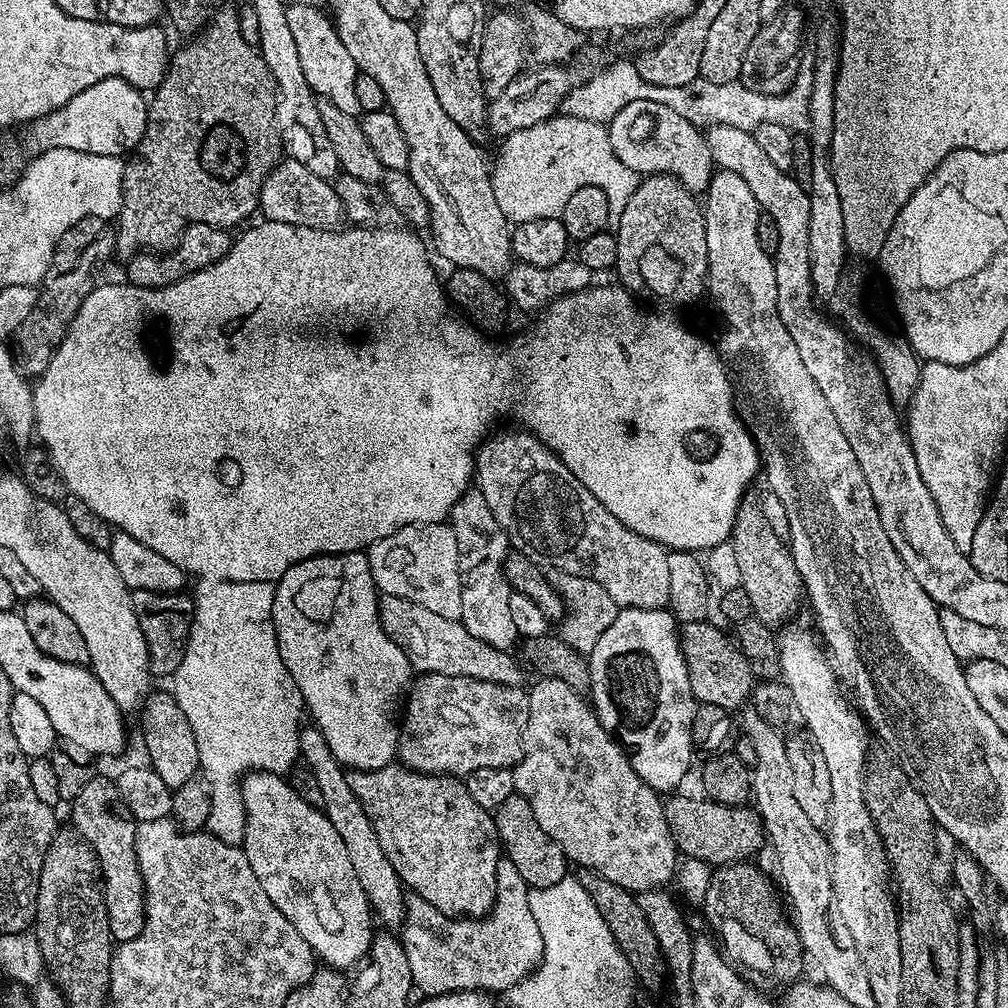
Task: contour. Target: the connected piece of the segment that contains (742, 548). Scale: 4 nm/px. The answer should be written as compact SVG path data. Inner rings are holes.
M745 498L740 501L730 542L738 557L740 582L750 596L755 619L776 626L779 620L786 619L799 606L800 600L802 604L806 589L798 574L798 566L794 566L791 548L784 538L774 534L759 499Z

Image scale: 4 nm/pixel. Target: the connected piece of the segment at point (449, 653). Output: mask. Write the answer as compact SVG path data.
M381 595L379 602L382 630L386 630L389 638L394 642L398 642L398 646L402 646L402 650L411 664L420 664L420 673L423 668L436 668L434 674L444 674L446 672L500 672L500 680L504 680L502 686L517 686L521 683L521 661L519 659L516 661L512 652L503 652L486 642L482 642L480 638L474 638L474 634L470 634L470 630L466 630L466 626L461 624L459 620L442 618L442 614L434 614L434 610L426 610L426 606L418 606L418 602L410 602L406 598Z

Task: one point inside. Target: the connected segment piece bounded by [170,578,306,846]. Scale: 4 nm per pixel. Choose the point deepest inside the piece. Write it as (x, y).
(244, 708)

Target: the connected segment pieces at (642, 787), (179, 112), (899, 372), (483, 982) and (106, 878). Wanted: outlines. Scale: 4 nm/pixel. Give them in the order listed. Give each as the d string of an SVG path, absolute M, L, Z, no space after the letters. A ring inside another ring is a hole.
M546 676L537 681L533 688L527 689L528 717L524 727L524 753L513 771L515 795L526 798L526 802L530 802L530 807L534 810L534 818L538 818L542 830L546 830L546 834L550 834L550 838L554 838L554 842L558 842L558 846L562 846L564 855L573 865L589 868L591 872L597 872L602 878L622 886L633 894L660 890L668 886L668 883L671 885L678 871L678 859L676 860L678 849L668 829L661 793L655 792L646 782L642 782L642 778L638 778L629 753L617 743L611 732L602 727L592 704L581 693L574 691L570 686L566 686L566 682L553 676Z
M217 7L209 16L207 24L204 25L204 31L191 37L190 42L185 48L180 48L171 53L170 67L164 74L163 80L156 85L150 96L148 106L148 125L144 131L144 137L140 139L140 144L127 157L124 165L124 177L122 178L122 206L118 217L116 233L117 257L131 258L137 254L143 253L153 244L153 249L164 250L169 246L175 245L179 235L188 227L189 224L205 224L225 230L232 230L235 224L243 225L248 215L254 213L260 206L260 191L266 182L266 178L272 169L280 163L282 159L282 149L280 146L280 134L276 131L276 83L274 74L270 74L270 66L262 58L259 47L250 44L242 38L240 33L240 13L234 7Z
M852 270L845 271L844 279L842 281L842 297L843 296L844 301L840 304L841 318L839 317L843 327L847 329L847 331L851 333L861 345L863 345L862 343L865 344L863 347L867 349L871 358L876 361L876 365L880 368L884 384L888 387L890 395L892 395L893 404L897 406L903 406L903 404L905 404L905 406L911 405L913 402L913 396L916 393L916 387L920 382L920 369L922 367L921 361L918 359L915 350L913 350L908 344L908 341L904 339L903 335L896 334L896 336L894 336L892 333L887 332L878 321L872 320L871 314L868 313L868 304L864 301L864 276L862 273L852 272Z
M502 858L496 871L496 901L487 916L479 918L446 918L430 902L421 896L413 895L406 904L406 915L402 925L402 943L406 950L406 958L410 962L412 983L417 989L424 991L425 997L441 996L447 992L487 992L489 994L507 993L515 984L521 984L527 976L531 976L540 965L544 956L544 943L538 922L534 922L534 914L530 914L528 901L529 886L518 874L514 862Z
M103 774L93 776L90 782L86 782L86 786L82 786L82 791L70 801L70 808L72 808L71 827L76 829L78 835L92 847L94 854L100 859L100 879L106 902L106 918L110 922L110 934L113 941L122 944L130 942L138 938L138 934L142 934L144 929L144 879L136 861L136 847L134 846L137 821L133 820L126 810L116 789L115 779L108 777L107 780Z

